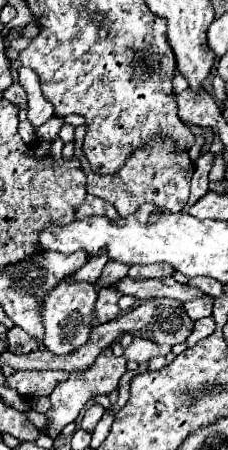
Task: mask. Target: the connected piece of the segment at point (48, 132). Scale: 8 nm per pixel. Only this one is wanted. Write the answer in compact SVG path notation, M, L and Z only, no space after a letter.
M53 116L49 121L36 130L36 134L38 138L50 142L58 137L60 129L64 123L64 118Z

